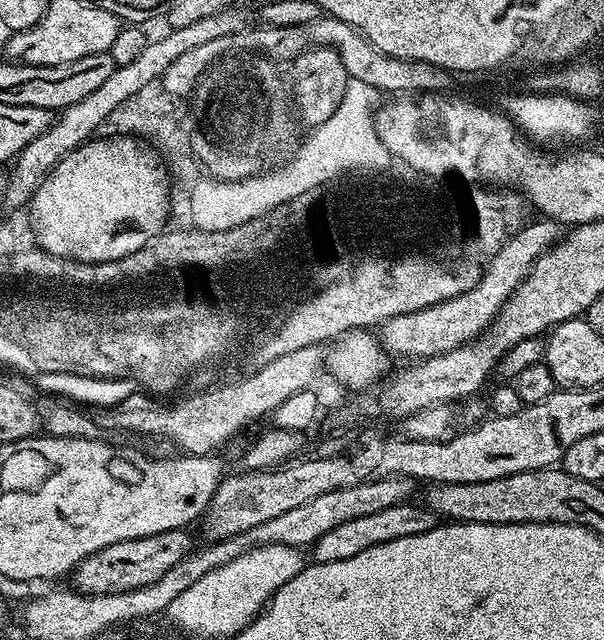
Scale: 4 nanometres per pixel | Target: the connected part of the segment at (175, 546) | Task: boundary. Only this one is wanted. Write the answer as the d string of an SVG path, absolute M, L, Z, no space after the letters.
M179 527L170 529L166 533L154 533L150 537L138 537L130 541L122 541L110 545L106 549L98 549L98 553L86 556L70 573L71 590L77 591L79 595L101 595L102 593L126 593L130 589L142 589L142 585L150 585L158 581L158 577L170 570L182 557L186 557L194 549L192 544L191 530Z

